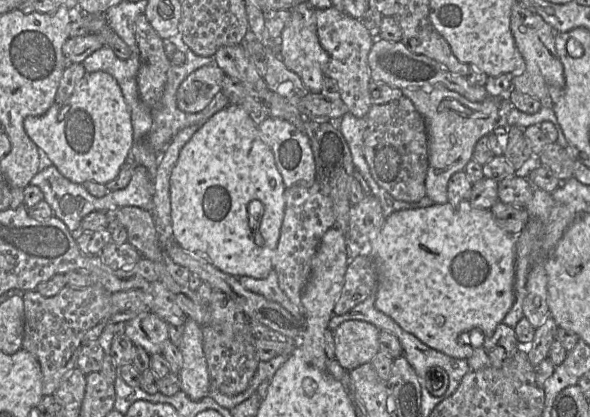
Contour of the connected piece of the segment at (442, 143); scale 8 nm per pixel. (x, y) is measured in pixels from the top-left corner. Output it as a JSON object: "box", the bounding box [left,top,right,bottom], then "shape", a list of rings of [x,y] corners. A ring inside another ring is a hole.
{"box":[401,84,500,204],"shape":[[[435,84],[431,91],[419,87],[401,89],[422,115],[428,144],[428,168],[425,178],[426,196],[435,204],[448,202],[447,185],[450,177],[463,171],[472,159],[476,142],[487,136],[496,126],[500,108],[500,97],[490,97],[483,102],[472,102],[451,91],[442,84]]]}

